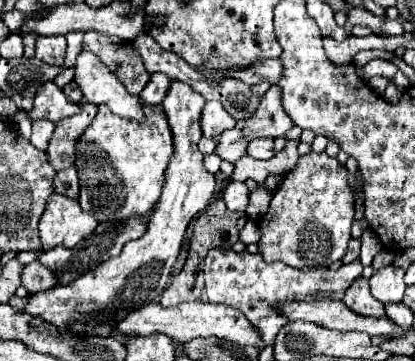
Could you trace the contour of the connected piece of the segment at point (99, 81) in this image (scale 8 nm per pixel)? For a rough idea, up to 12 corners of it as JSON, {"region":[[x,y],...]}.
{"region":[[95,54],[77,56],[75,82],[89,104],[127,120],[143,118],[141,98]]}

